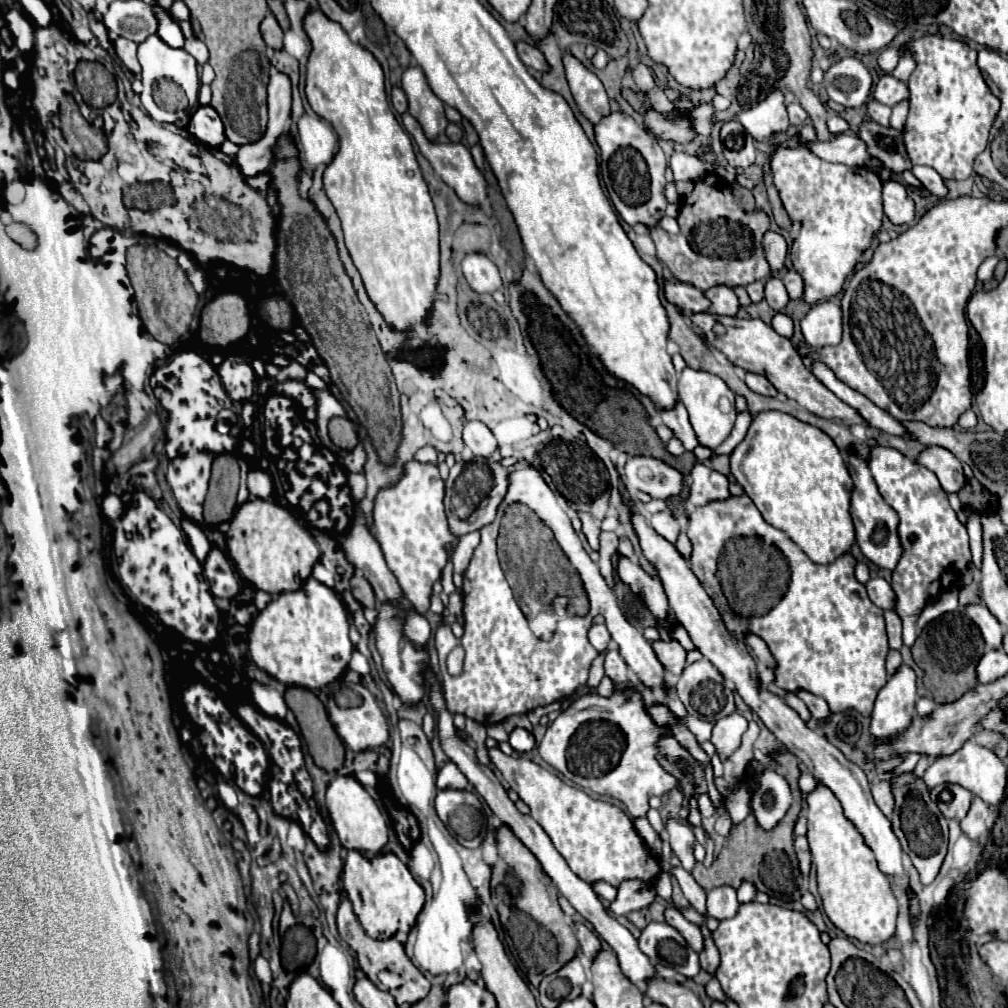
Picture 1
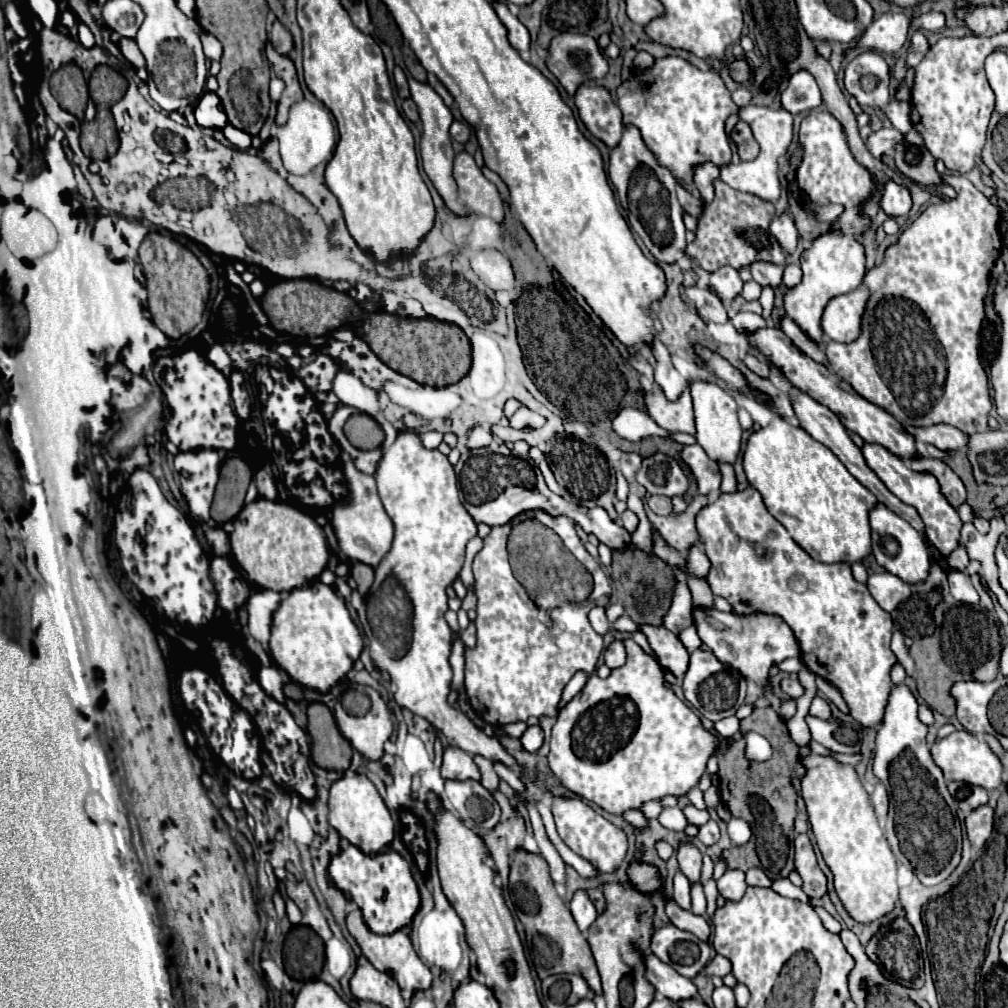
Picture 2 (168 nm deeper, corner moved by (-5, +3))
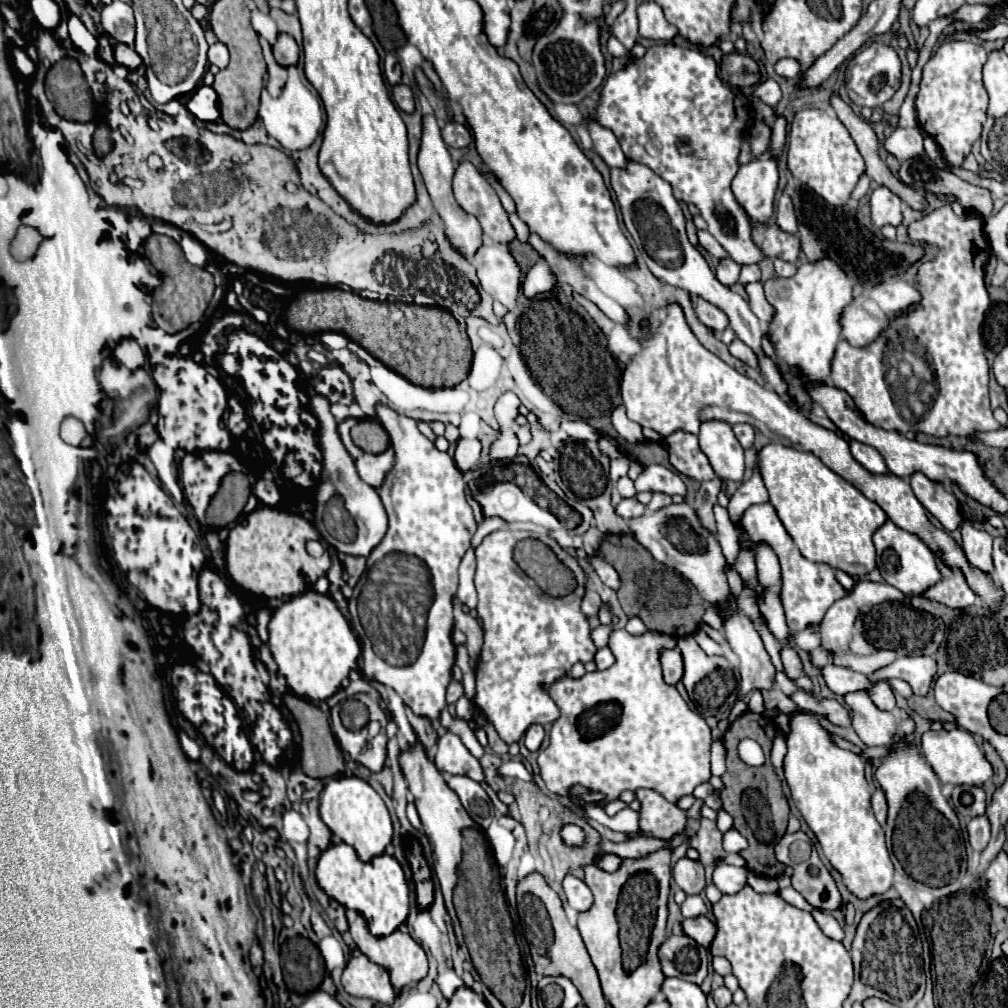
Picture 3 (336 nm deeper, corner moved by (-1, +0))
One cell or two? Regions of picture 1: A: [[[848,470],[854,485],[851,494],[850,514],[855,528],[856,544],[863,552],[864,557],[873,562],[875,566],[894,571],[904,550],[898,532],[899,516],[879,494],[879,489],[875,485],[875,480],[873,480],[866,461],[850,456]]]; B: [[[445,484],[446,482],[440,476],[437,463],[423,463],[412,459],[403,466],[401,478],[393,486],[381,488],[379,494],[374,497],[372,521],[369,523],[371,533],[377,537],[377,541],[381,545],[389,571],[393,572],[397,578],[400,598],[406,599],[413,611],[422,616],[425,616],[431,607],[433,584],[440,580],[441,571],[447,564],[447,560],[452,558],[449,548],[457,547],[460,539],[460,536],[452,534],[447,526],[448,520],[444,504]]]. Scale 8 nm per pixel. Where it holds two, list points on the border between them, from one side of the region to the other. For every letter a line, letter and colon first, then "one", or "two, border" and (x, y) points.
A: one
B: one

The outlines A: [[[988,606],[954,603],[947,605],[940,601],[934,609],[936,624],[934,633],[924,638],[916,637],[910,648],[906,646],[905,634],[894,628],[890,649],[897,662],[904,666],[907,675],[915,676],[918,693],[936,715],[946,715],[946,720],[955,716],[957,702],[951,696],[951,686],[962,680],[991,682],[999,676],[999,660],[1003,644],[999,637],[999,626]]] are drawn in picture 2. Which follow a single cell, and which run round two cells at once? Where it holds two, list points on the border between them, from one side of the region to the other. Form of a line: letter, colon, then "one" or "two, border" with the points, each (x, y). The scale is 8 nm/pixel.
A: two, border (909, 648), (908, 651), (914, 663), (915, 675)

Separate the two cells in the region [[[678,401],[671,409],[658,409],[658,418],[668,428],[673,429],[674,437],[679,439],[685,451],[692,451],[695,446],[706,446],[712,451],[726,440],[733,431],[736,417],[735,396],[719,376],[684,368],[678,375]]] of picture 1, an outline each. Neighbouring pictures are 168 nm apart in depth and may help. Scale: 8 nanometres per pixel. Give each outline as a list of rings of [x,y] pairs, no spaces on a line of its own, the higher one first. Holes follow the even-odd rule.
[[[686,367],[678,375],[677,393],[678,401],[687,410],[698,445],[706,446],[711,451],[720,446],[733,431],[738,416],[735,410],[736,395],[730,392],[724,380],[709,372]]]
[[[677,401],[671,409],[658,409],[658,418],[673,429],[674,437],[683,443],[685,451],[695,449],[698,443],[684,404]]]

